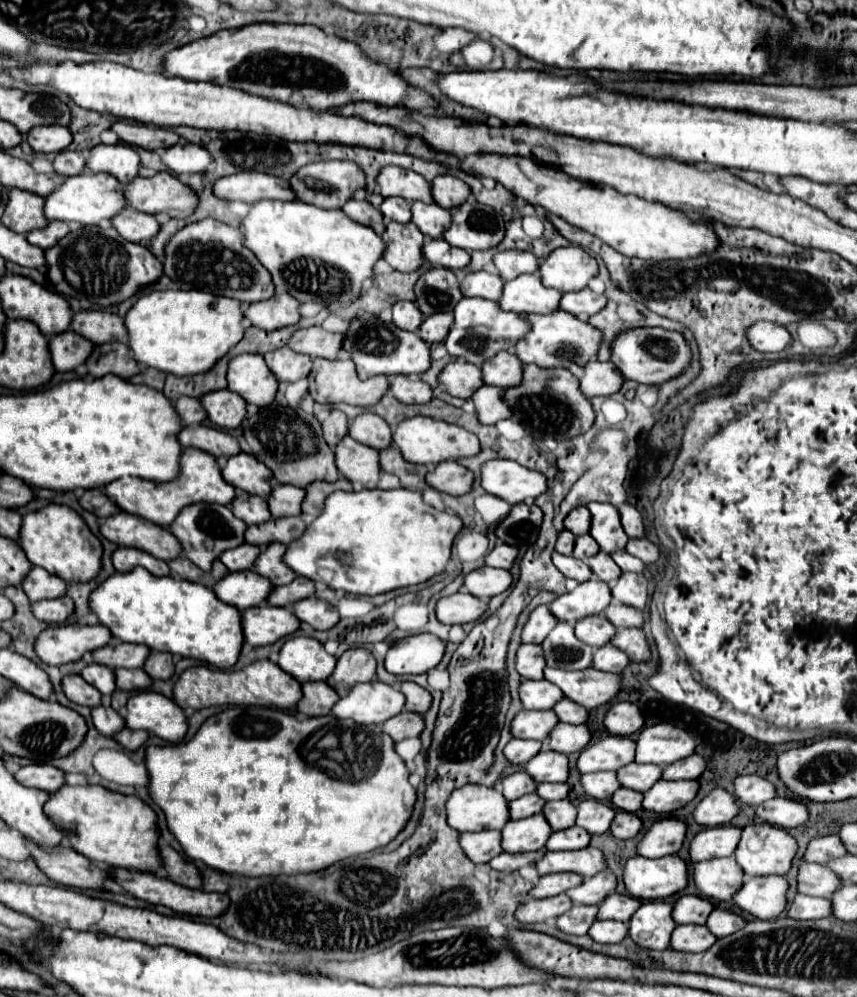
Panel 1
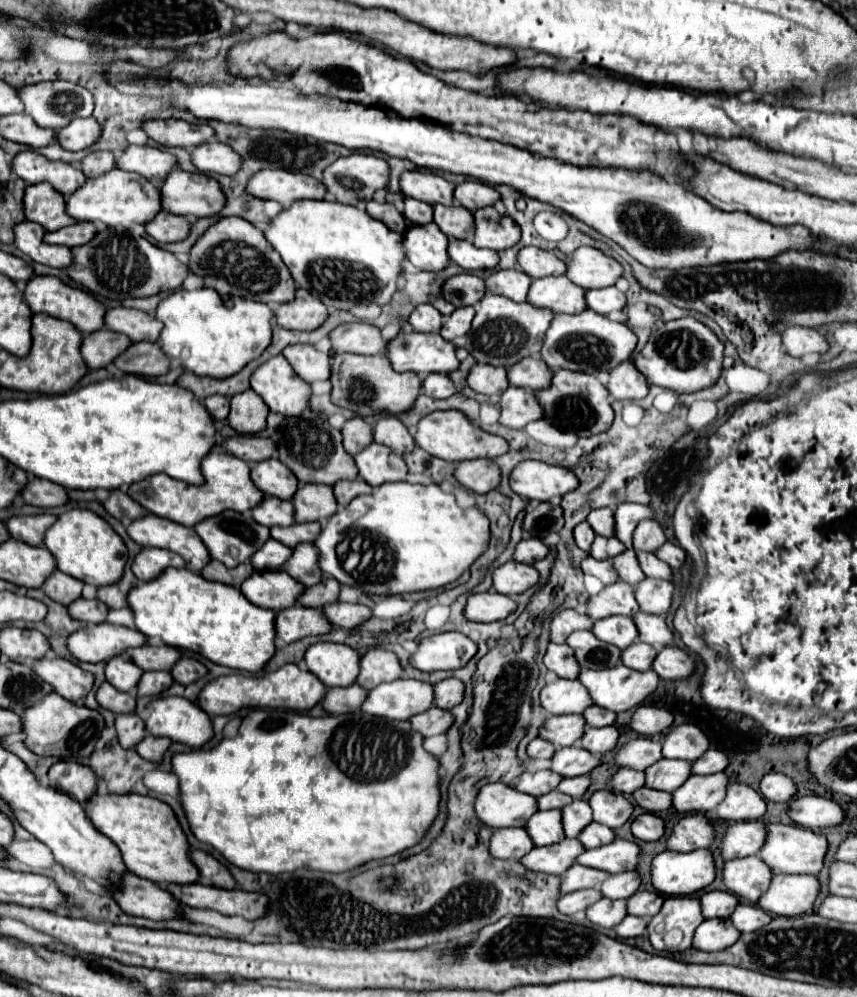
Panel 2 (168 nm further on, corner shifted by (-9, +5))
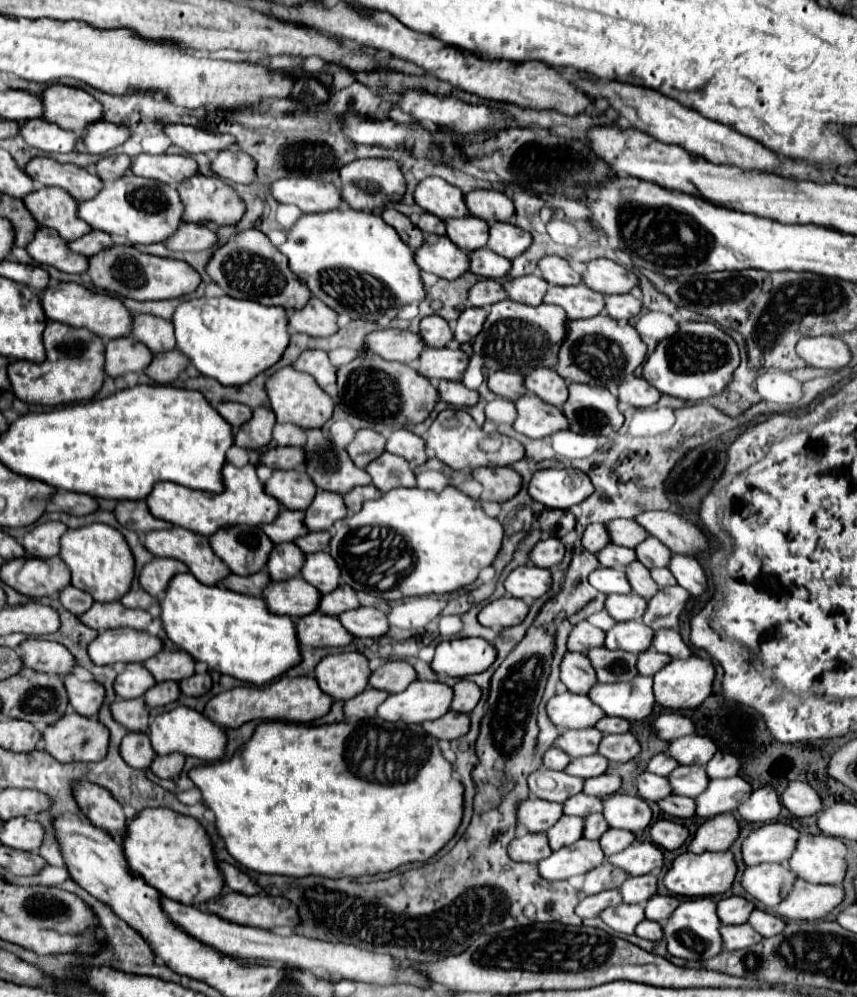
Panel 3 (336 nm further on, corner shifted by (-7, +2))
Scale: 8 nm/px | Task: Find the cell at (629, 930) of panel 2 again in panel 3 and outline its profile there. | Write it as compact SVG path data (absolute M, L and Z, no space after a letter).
M642 921L636 929L636 935L642 939L650 939L650 941L660 941L662 935L662 925L656 921Z

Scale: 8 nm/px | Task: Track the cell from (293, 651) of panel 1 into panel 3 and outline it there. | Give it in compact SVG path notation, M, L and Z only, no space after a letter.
M340 653L324 657L316 667L320 689L338 701L348 701L368 687L368 659L362 653Z

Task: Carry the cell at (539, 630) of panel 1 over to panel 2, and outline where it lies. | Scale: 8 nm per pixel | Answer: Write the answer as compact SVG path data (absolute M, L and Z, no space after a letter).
M560 610L550 620L550 642L564 644L564 638L572 630L590 630L590 628L592 622L588 620L588 616L578 614L576 610Z

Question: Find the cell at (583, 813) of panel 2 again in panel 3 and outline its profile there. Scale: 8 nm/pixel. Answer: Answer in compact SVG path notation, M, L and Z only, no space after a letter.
M594 813L594 815L586 817L584 821L586 821L586 825L584 825L586 839L600 839L610 829L610 825L606 823L606 819L600 813Z

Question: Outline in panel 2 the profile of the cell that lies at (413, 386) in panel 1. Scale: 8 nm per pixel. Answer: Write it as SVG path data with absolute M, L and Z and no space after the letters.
M428 374L422 380L422 392L432 398L448 398L454 394L454 386L446 374Z

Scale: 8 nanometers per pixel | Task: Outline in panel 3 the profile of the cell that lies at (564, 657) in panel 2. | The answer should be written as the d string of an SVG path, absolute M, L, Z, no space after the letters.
M566 653L560 665L560 681L570 693L588 695L588 691L596 685L596 673L584 653Z

